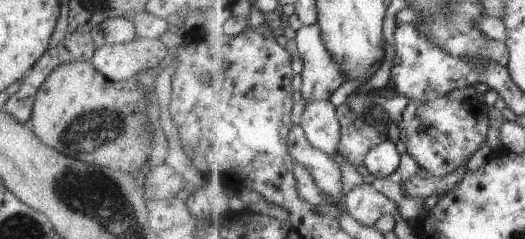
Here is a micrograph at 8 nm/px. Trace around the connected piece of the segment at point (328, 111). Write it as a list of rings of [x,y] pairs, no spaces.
[[[331,100],[308,104],[302,114],[301,124],[306,130],[307,138],[319,150],[327,154],[340,152],[342,124],[338,108]]]

